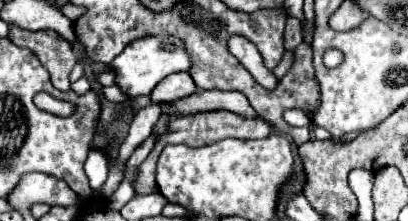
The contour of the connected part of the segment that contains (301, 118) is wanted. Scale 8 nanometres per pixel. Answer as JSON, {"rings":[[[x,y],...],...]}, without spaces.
{"rings":[[[287,109],[283,117],[291,127],[307,127],[311,123],[311,119],[301,109]]]}

